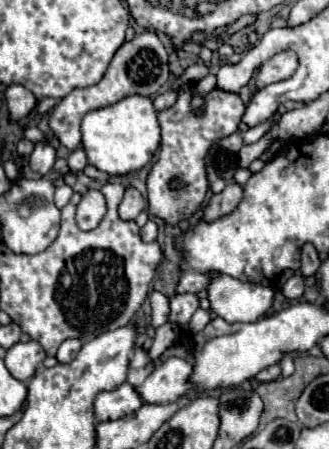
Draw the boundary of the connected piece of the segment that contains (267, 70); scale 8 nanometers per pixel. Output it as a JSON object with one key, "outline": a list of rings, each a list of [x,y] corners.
{"outline":[[[281,51],[281,53],[273,55],[255,73],[255,87],[257,87],[257,91],[267,87],[267,85],[271,85],[271,83],[289,79],[295,73],[297,63],[299,63],[299,59],[297,59],[295,51]]]}

